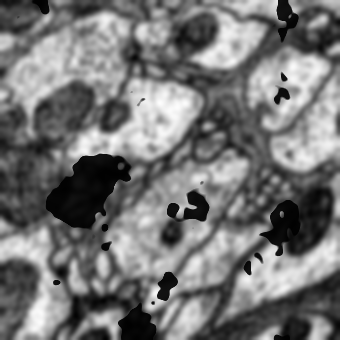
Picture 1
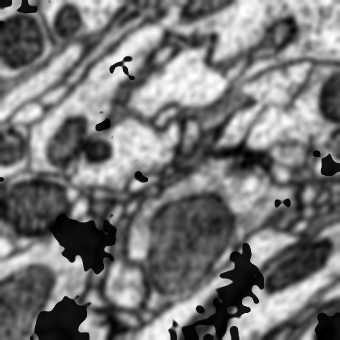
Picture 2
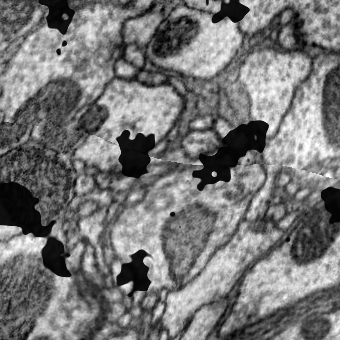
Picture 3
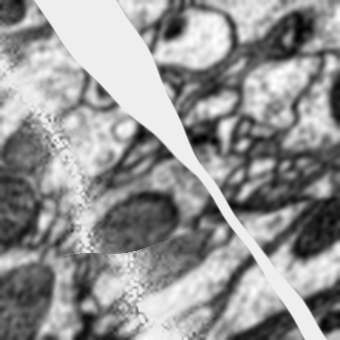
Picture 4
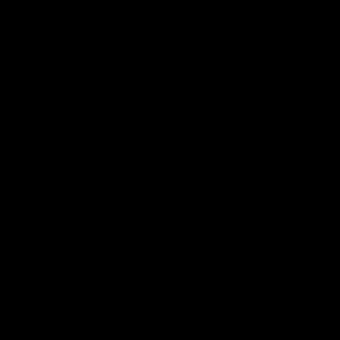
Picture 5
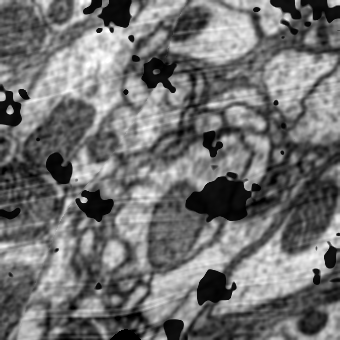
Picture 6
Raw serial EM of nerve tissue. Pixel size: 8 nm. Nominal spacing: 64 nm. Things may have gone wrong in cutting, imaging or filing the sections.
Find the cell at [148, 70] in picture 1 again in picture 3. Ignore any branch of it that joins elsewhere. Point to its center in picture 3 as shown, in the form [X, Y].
[152, 79]

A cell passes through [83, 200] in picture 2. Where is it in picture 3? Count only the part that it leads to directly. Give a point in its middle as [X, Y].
[85, 184]

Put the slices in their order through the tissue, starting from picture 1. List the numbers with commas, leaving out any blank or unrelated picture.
1, 3, 6, 4, 2

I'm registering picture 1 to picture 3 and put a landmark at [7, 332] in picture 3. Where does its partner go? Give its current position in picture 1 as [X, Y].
[0, 328]

